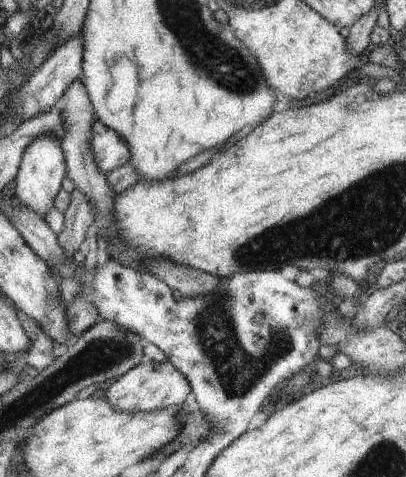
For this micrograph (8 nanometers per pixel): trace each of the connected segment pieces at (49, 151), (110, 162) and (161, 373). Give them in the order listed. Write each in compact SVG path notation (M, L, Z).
M42 135L34 139L25 148L19 170L16 173L14 184L14 196L18 207L25 207L44 218L55 207L55 198L62 189L62 181L67 177L65 159L61 148L61 140L54 135Z
M97 119L91 125L89 144L98 169L104 174L110 174L130 161L128 144Z
M143 360L105 391L109 404L125 412L156 411L167 407L180 408L191 392L188 380L169 362L156 363Z

